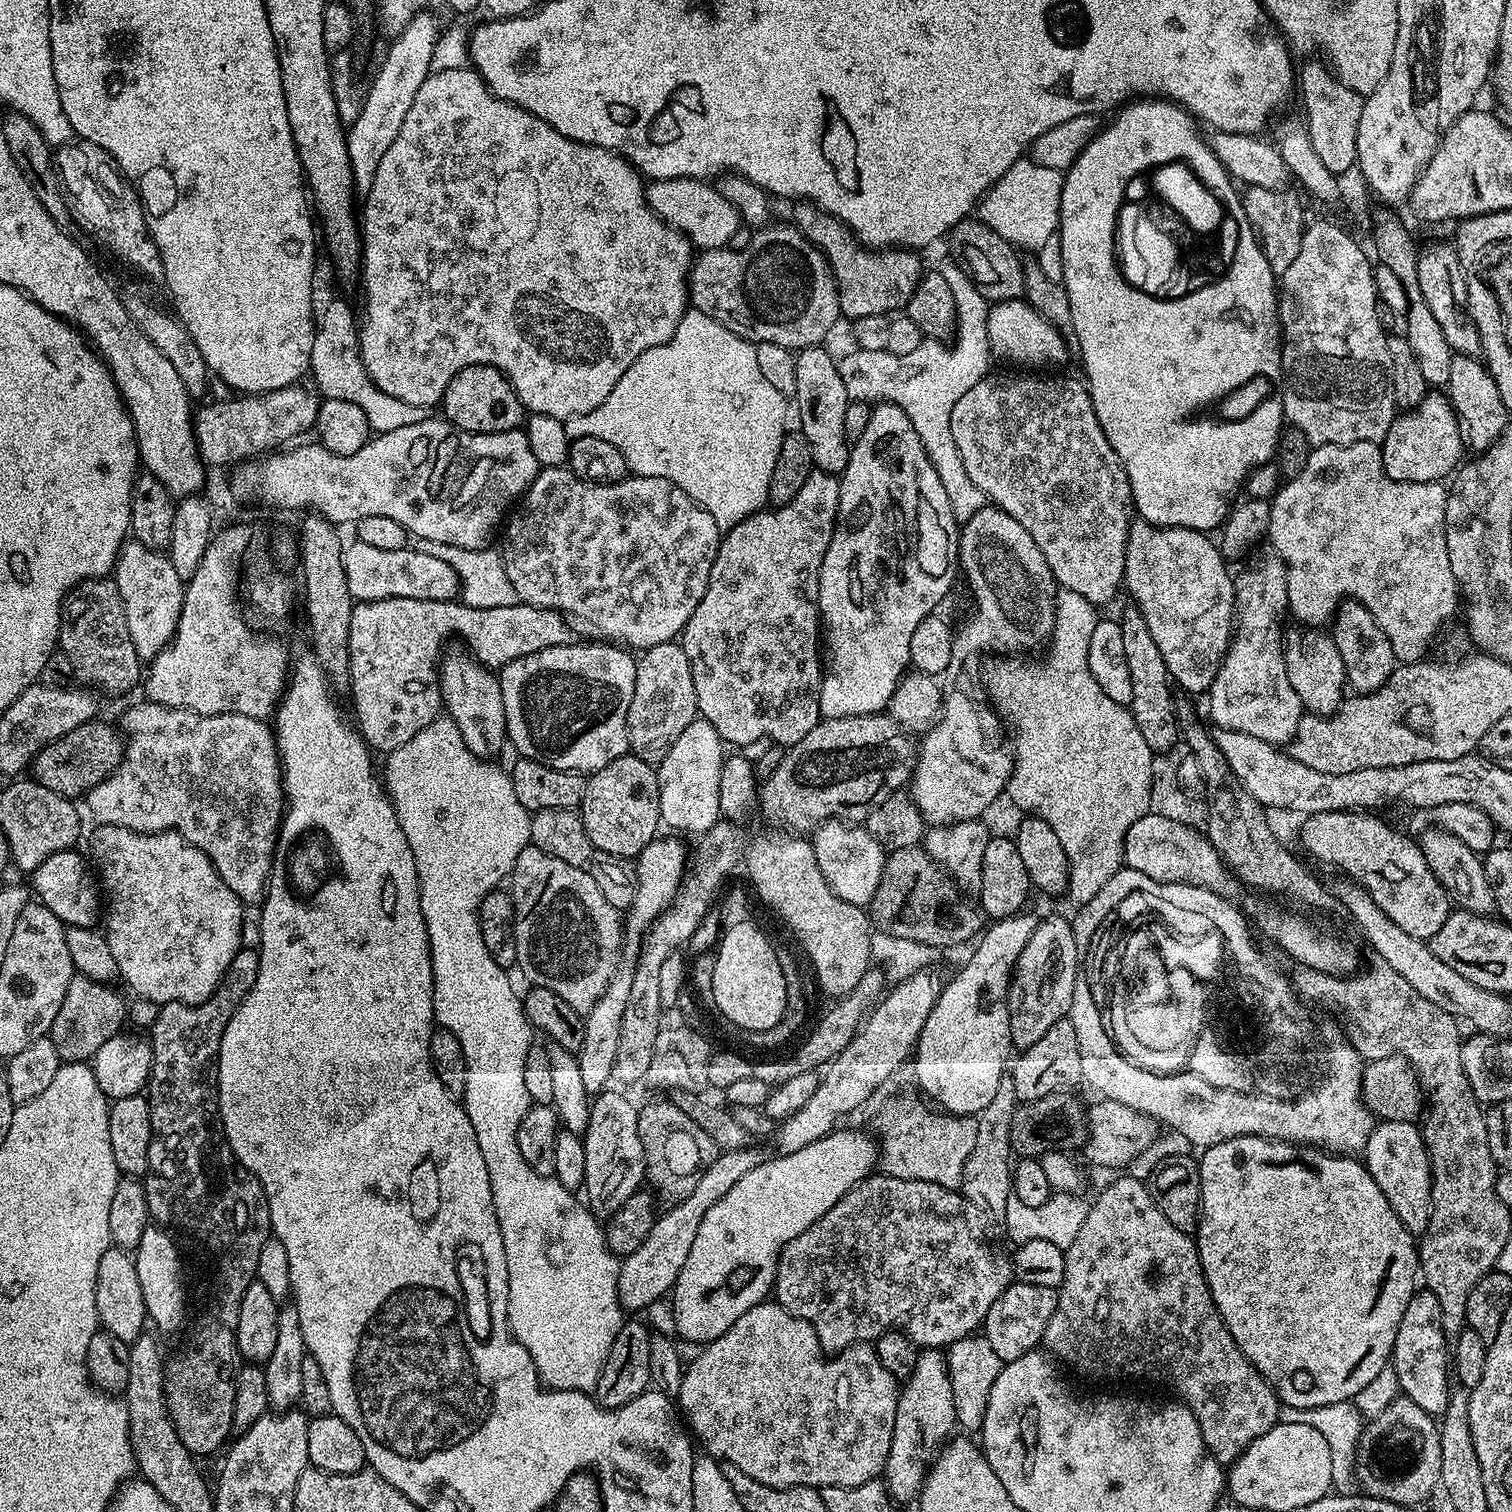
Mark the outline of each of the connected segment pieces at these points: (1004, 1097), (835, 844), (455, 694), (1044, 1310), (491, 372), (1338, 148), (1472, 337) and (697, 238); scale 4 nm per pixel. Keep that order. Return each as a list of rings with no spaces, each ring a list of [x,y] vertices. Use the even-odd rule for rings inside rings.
[[[1005,1074],[998,1082],[998,1094],[994,1094],[994,1098],[990,1098],[987,1106],[976,1116],[978,1136],[969,1158],[966,1159],[958,1191],[963,1203],[971,1211],[973,1208],[984,1216],[1003,1218],[1006,1214],[1006,1202],[1012,1197],[1014,1153],[1008,1139],[1010,1138],[1010,1122],[1017,1107],[1014,1078],[1011,1074]]]
[[[826,820],[811,833],[810,843],[814,858],[818,858],[818,870],[822,870],[822,878],[826,878],[830,890],[859,908],[871,905],[882,878],[886,850],[869,834],[867,827]]]
[[[471,651],[443,653],[438,664],[440,698],[447,715],[462,730],[462,740],[478,757],[496,758],[508,740],[499,675],[476,659]]]
[[[1013,1282],[994,1302],[994,1306],[990,1306],[982,1325],[982,1334],[1000,1361],[1022,1358],[1022,1354],[1033,1351],[1043,1341],[1054,1306],[1058,1306],[1057,1289]]]
[[[475,364],[458,370],[444,391],[443,408],[443,419],[467,432],[509,432],[520,428],[526,420],[524,403],[518,398],[512,384],[502,372],[489,364]]]
[[[1312,58],[1312,60],[1304,69],[1298,72],[1298,92],[1300,88],[1300,96],[1304,99],[1304,114],[1302,120],[1308,126],[1309,138],[1314,146],[1314,151],[1318,154],[1326,168],[1337,176],[1344,175],[1356,164],[1357,156],[1357,138],[1358,138],[1358,121],[1362,118],[1362,106],[1364,105],[1364,96],[1361,93],[1350,90],[1350,86],[1346,86],[1340,80],[1337,80],[1336,73],[1323,59]]]
[[[1436,244],[1419,253],[1418,256],[1418,286],[1422,290],[1424,304],[1430,306],[1434,319],[1446,334],[1446,342],[1451,346],[1457,356],[1481,355],[1480,335],[1476,329],[1476,323],[1468,313],[1468,293],[1464,291],[1460,259],[1456,257],[1455,247],[1444,244]]]
[[[689,176],[654,180],[645,187],[644,197],[654,215],[662,217],[671,228],[684,233],[697,249],[722,248],[733,243],[732,235],[742,228],[742,221],[738,210],[724,197],[723,191],[710,185]]]

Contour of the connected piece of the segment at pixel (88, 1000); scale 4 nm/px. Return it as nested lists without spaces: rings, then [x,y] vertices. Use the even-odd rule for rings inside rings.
[[[75,973],[67,986],[66,998],[58,1008],[58,1015],[51,1024],[49,1036],[55,1050],[65,1063],[85,1063],[110,1037],[119,1033],[126,1018],[126,1002],[114,990],[115,987],[100,984],[96,980]]]

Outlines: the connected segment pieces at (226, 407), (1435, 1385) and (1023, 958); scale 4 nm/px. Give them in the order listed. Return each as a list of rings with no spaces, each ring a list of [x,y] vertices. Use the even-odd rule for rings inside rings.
[[[299,383],[291,384],[285,388],[279,388],[273,392],[261,392],[259,394],[244,394],[240,400],[216,400],[213,404],[204,402],[195,409],[194,427],[196,429],[196,445],[200,451],[200,458],[205,465],[220,468],[223,464],[235,465],[249,458],[259,457],[261,454],[271,453],[279,449],[287,440],[300,436],[303,432],[311,433],[316,427],[316,415],[320,409],[321,401],[315,391],[307,392],[300,388]]]
[[[1418,1290],[1410,1302],[1406,1302],[1406,1310],[1402,1313],[1402,1322],[1394,1338],[1390,1367],[1398,1376],[1402,1395],[1410,1398],[1414,1406],[1422,1406],[1422,1410],[1433,1418],[1444,1413],[1450,1395],[1450,1344],[1444,1339],[1438,1298],[1434,1298],[1432,1292]]]
[[[1048,916],[1041,919],[1030,934],[1026,946],[1018,954],[1018,962],[1012,970],[1008,986],[1008,1013],[1010,1014],[1010,1038],[1013,1049],[1023,1050],[1037,1042],[1054,1022],[1067,1017],[1073,1001],[1075,980],[1081,975],[1081,945],[1074,940],[1071,919],[1064,916]]]

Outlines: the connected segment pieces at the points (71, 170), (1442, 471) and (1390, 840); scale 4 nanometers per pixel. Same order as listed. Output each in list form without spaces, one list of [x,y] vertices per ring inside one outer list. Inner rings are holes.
[[[88,140],[69,142],[55,153],[54,163],[67,203],[74,209],[75,219],[84,223],[85,230],[122,263],[148,276],[159,277],[162,272],[160,255],[158,246],[148,233],[144,206],[108,152]]]
[[[1431,391],[1422,399],[1412,411],[1406,410],[1399,413],[1392,420],[1390,430],[1386,438],[1381,441],[1381,452],[1383,454],[1383,469],[1388,477],[1394,481],[1408,482],[1432,482],[1443,481],[1459,467],[1461,463],[1462,450],[1465,451],[1466,442],[1463,435],[1463,427],[1456,416],[1456,412],[1449,403],[1447,397],[1439,391]]]
[[[1368,810],[1324,812],[1305,815],[1300,828],[1300,844],[1320,864],[1329,864],[1332,868],[1341,868],[1343,875],[1349,880],[1356,881],[1370,894],[1370,898],[1398,926],[1406,930],[1410,938],[1418,938],[1425,942],[1431,941],[1438,930],[1442,930],[1442,922],[1446,922],[1449,912],[1454,905],[1448,899],[1448,892],[1439,884],[1438,878],[1426,864],[1419,843],[1415,839],[1403,836],[1396,828],[1391,828],[1380,814]]]

